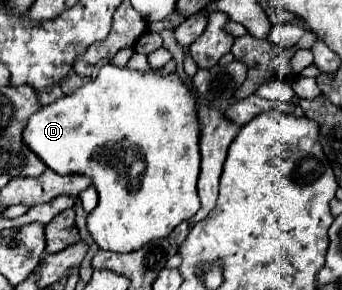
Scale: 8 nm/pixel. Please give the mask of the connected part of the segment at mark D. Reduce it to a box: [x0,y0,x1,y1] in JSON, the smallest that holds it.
[23,63,201,253]

